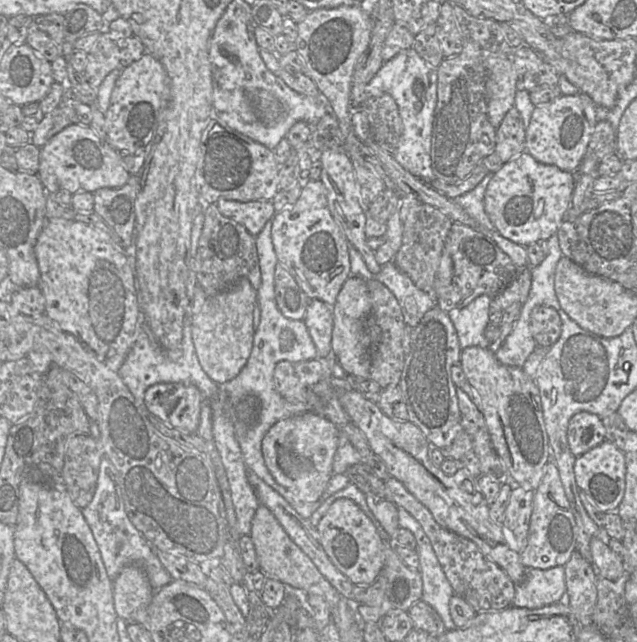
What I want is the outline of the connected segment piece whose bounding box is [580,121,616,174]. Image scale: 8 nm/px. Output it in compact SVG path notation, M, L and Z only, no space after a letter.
M598 121L580 164L581 172L595 172L600 161L615 152L615 130L607 121Z

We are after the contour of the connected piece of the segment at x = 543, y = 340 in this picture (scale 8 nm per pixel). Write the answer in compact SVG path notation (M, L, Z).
M547 306L535 307L530 315L530 330L538 345L552 346L561 335L561 318L558 312Z

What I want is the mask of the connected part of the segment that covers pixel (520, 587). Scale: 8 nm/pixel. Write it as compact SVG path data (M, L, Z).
M564 566L528 568L524 580L516 584L512 606L537 609L561 602L566 597Z

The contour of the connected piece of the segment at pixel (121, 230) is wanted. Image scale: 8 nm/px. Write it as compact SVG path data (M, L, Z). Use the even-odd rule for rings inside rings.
M130 175L128 182L122 187L101 188L93 193L94 212L113 228L125 247L129 247L134 239L138 191L139 178Z

